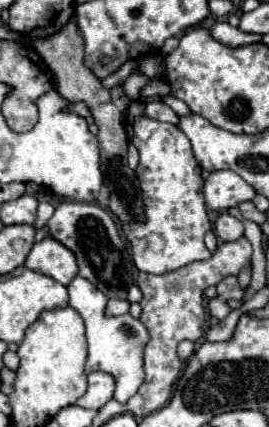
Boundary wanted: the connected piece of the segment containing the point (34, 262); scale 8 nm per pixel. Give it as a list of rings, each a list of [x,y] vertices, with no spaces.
[[[44,238],[42,242],[34,244],[24,266],[34,272],[54,278],[56,282],[60,282],[64,286],[78,274],[74,254],[52,238]]]

